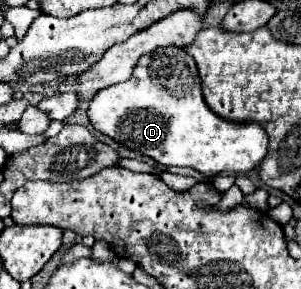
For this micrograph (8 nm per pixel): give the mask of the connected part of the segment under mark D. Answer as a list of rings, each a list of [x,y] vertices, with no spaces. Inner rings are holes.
[[[161,47],[153,55],[143,55],[131,75],[131,79],[117,83],[113,87],[101,89],[89,103],[87,117],[93,127],[121,145],[135,149],[147,157],[153,157],[161,165],[191,167],[209,177],[215,173],[247,173],[255,169],[269,151],[269,135],[257,123],[235,123],[213,113],[201,93],[201,81],[197,65],[191,55],[177,47]]]

